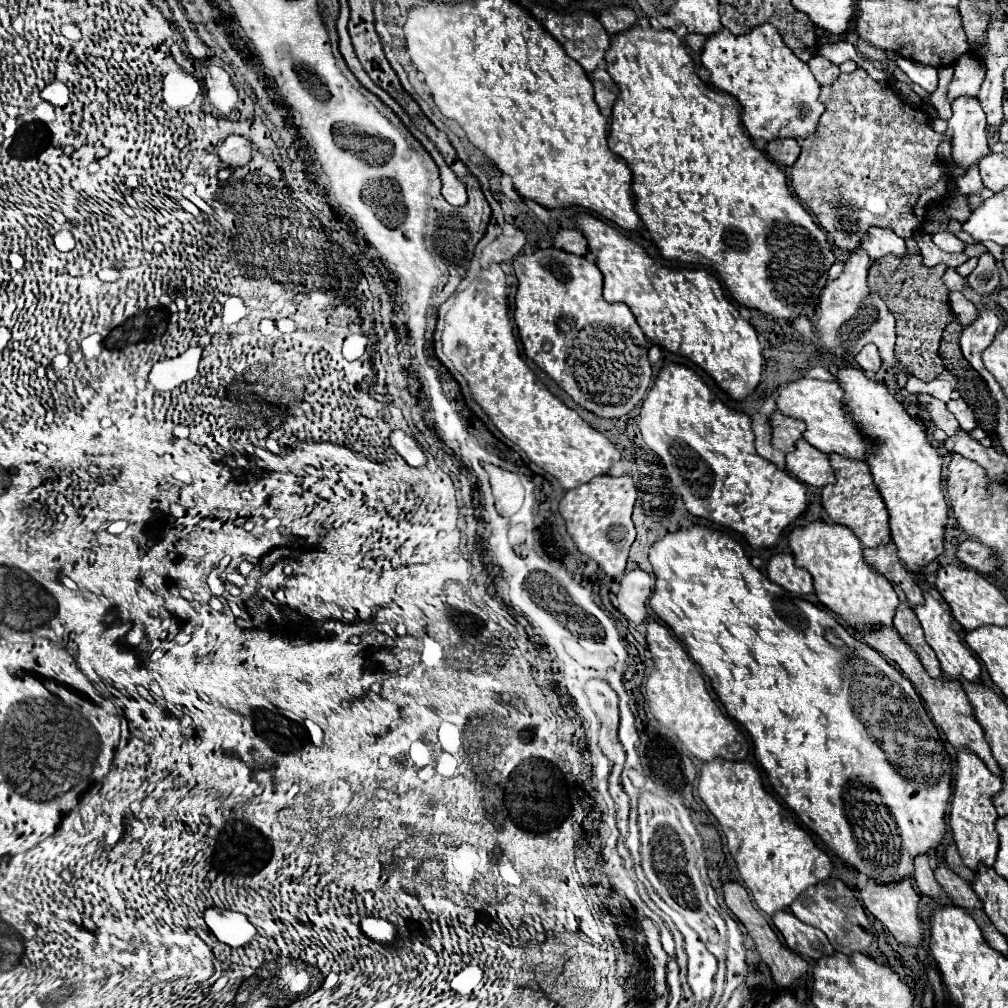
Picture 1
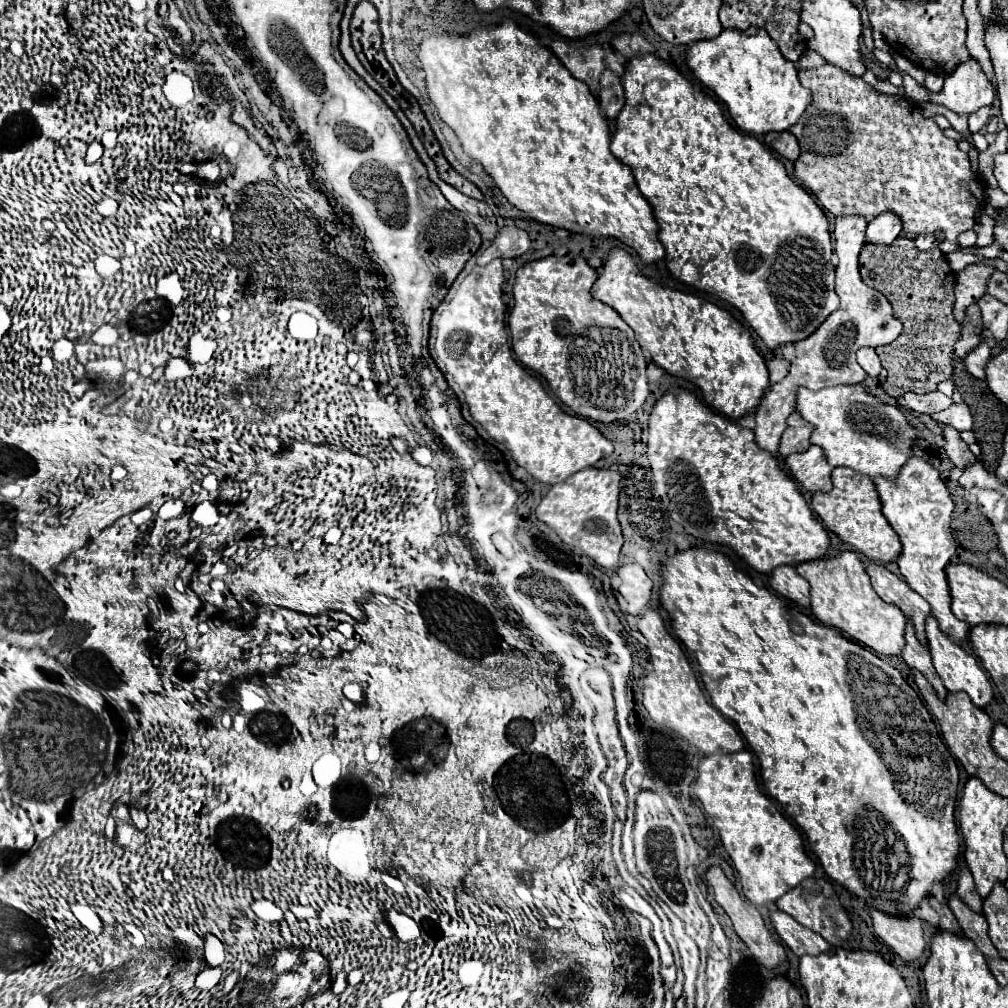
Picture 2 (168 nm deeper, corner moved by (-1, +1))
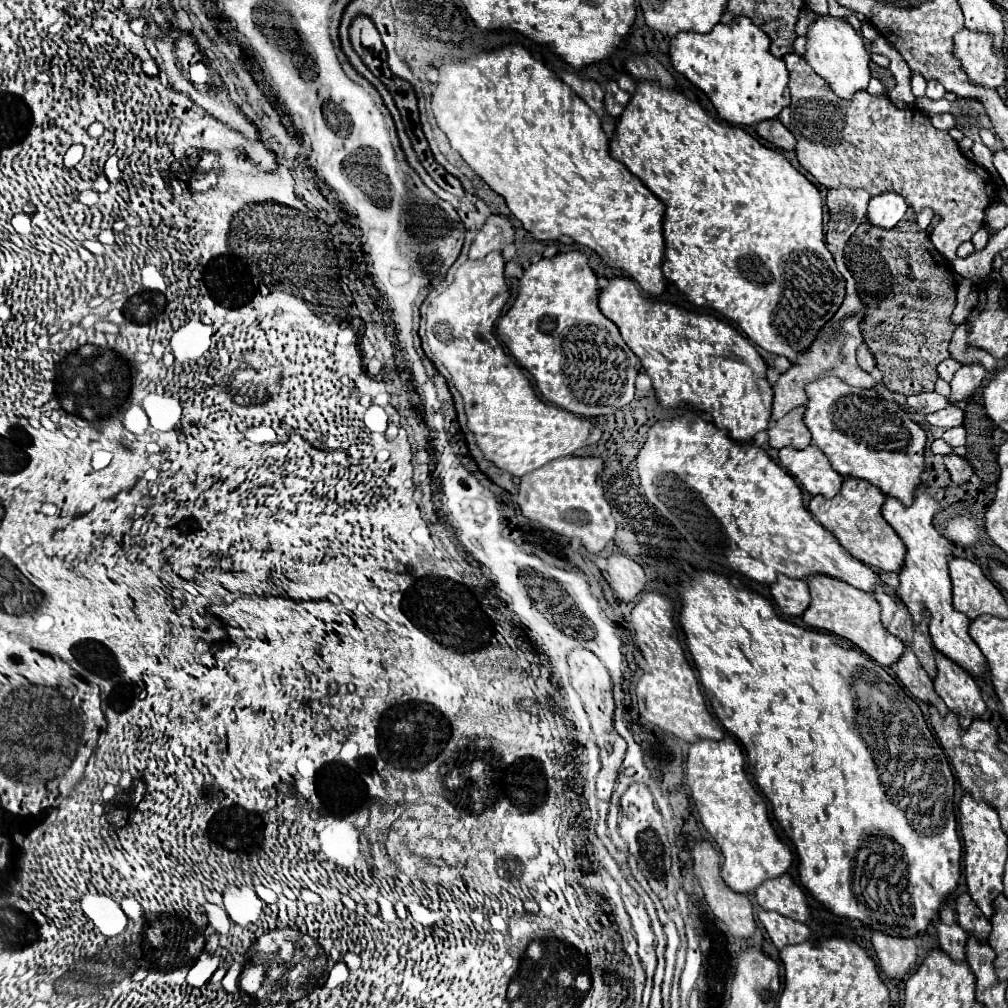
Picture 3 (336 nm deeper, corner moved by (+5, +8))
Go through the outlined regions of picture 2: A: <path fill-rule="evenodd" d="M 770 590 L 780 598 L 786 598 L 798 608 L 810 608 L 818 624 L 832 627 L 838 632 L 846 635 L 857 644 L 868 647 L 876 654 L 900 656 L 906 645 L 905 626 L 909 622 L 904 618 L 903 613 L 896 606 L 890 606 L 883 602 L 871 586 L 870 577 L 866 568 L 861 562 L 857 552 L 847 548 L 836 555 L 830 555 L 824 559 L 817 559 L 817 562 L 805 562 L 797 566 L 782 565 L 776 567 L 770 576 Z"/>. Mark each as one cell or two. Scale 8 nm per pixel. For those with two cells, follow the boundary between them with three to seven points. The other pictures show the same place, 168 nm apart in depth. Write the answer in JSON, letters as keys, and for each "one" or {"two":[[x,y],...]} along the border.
{"A":{"two":[[796,566],[796,572],[808,582],[810,607]]}}

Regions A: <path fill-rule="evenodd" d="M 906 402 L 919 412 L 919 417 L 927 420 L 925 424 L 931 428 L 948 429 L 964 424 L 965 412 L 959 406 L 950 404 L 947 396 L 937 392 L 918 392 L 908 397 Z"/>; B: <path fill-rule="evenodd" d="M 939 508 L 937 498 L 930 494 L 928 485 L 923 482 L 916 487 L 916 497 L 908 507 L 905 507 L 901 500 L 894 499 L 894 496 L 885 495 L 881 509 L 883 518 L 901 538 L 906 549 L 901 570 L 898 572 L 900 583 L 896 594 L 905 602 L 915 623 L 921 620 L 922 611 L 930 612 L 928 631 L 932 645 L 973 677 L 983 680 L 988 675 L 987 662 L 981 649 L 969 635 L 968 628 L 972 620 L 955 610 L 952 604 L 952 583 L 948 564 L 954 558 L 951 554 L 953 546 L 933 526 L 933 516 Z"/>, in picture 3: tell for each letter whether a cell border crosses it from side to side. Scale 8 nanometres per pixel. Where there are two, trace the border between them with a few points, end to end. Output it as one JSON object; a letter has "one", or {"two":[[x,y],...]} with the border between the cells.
{"A":{"two":[[949,404],[935,411],[921,416]]},"B":"one"}

